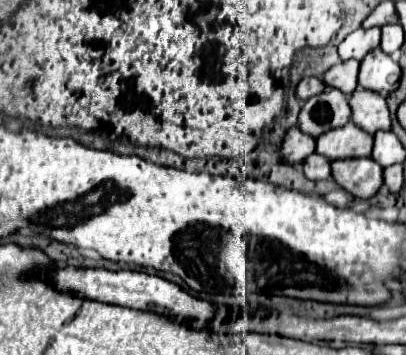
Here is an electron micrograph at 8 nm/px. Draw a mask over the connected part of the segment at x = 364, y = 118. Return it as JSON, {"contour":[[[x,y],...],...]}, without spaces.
{"contour":[[[358,88],[350,100],[352,110],[352,122],[366,130],[368,134],[376,134],[378,130],[390,130],[390,112],[386,106],[386,98],[372,92]]]}

